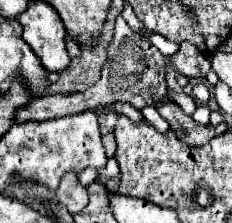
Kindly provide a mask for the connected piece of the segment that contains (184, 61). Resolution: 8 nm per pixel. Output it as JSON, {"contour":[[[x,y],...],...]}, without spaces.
{"contour":[[[119,16],[115,22],[115,36],[113,36],[113,42],[107,52],[107,62],[105,62],[101,80],[95,86],[87,88],[85,92],[33,98],[23,110],[17,112],[17,120],[19,122],[51,120],[51,118],[79,114],[83,110],[93,110],[97,106],[109,106],[115,102],[131,102],[139,110],[145,106],[157,106],[159,102],[169,98],[169,90],[165,84],[165,66],[175,66],[175,70],[179,70],[187,78],[199,78],[199,76],[205,78],[211,70],[211,60],[201,50],[195,50],[195,46],[191,42],[183,42],[175,56],[163,56],[151,42],[147,42],[145,38],[135,34],[127,26],[123,16]]]}

